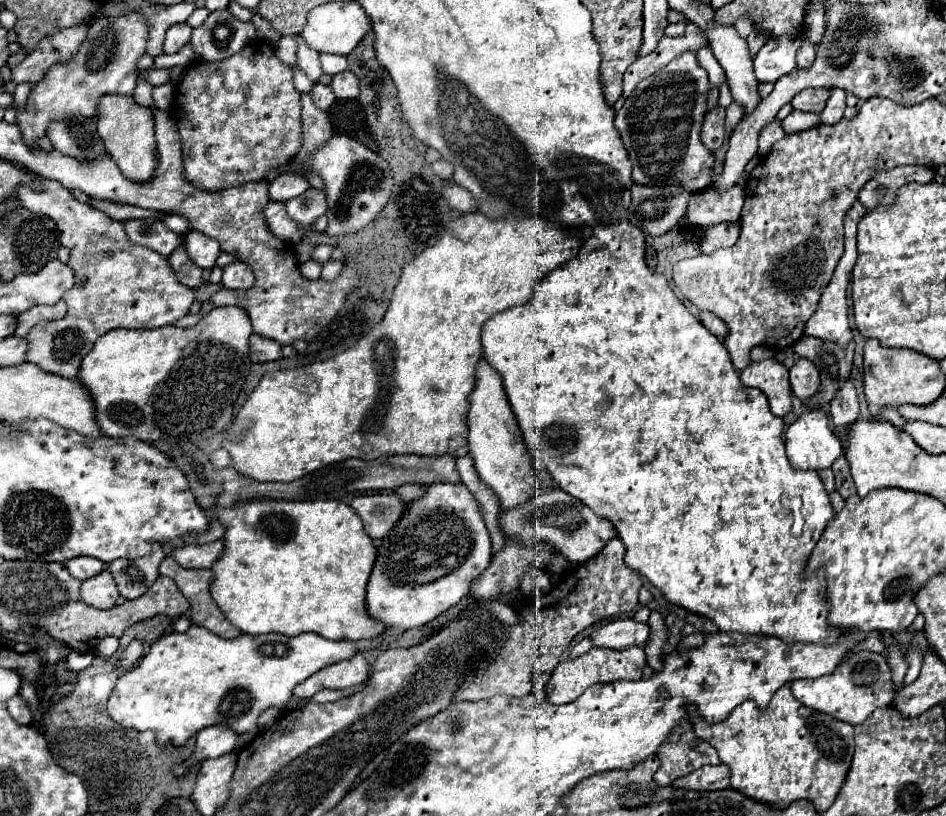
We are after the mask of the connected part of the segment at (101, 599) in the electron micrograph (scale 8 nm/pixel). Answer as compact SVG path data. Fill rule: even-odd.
M105 567L99 575L83 581L81 585L81 599L91 607L109 609L115 605L117 597L119 597L119 591L115 587L109 567Z

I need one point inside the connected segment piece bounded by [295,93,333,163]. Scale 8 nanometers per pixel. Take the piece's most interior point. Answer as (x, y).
(316, 129)

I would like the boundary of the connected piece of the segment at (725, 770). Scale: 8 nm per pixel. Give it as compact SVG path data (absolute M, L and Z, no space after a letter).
M705 765L685 777L675 779L673 787L693 789L693 791L715 791L729 787L729 767L727 765Z

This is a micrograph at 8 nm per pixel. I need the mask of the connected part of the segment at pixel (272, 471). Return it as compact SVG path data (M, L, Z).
M467 213L459 219L455 219L449 227L447 227L447 235L443 235L443 239L439 239L435 245L427 247L421 255L417 255L411 263L407 263L403 267L401 279L395 285L391 303L383 315L383 319L367 333L363 335L353 347L341 351L339 355L321 361L321 363L311 363L305 367L297 367L297 369L285 369L285 371L269 371L263 375L263 379L259 381L259 385L253 389L253 393L249 395L247 403L239 409L237 417L233 419L231 427L227 429L223 447L229 451L231 455L231 465L245 477L255 479L255 481L295 481L311 471L317 471L321 467L327 467L331 463L343 461L343 459L351 459L351 457L361 457L361 459L377 459L377 457L389 457L389 455L407 455L407 453L417 453L417 455L437 455L437 453L449 453L455 457L463 457L467 451L467 411L469 411L469 395L471 395L471 387L475 387L475 369L477 363L483 357L483 349L481 349L481 325L491 319L495 313L501 313L505 309L511 309L515 305L523 305L531 299L533 295L533 287L539 279L543 279L549 271L553 271L555 267L559 267L561 263L573 259L579 251L581 243L575 237L569 237L561 227L545 223L541 219L521 219L517 221L513 215L503 219L487 219L483 213Z

